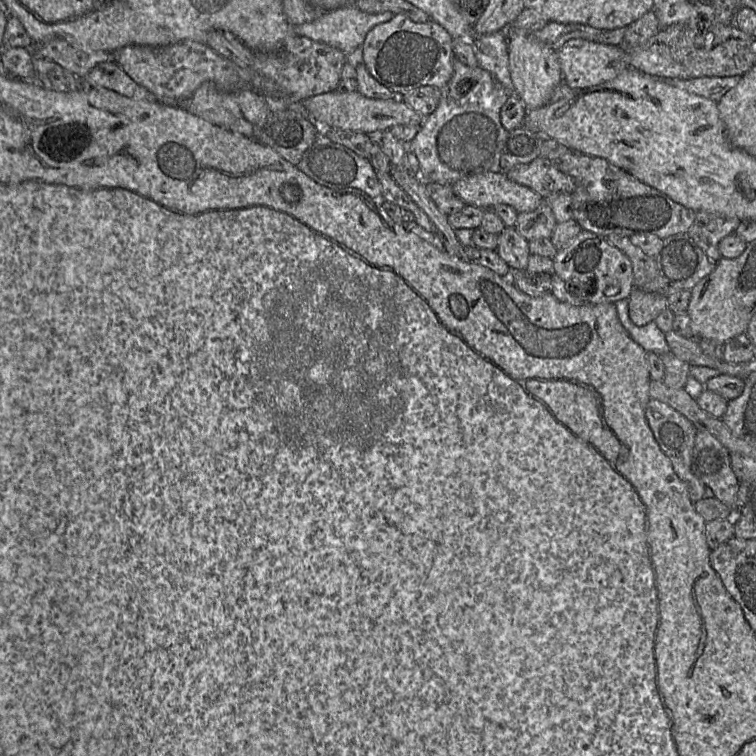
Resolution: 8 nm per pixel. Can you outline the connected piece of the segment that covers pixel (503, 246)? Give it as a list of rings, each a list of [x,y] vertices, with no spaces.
[[[505,227],[498,235],[496,252],[511,270],[525,270],[530,256],[529,241],[514,227]]]

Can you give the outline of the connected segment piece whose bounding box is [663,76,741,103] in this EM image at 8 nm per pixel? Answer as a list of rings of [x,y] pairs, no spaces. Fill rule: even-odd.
[[[727,76],[727,77],[701,77],[690,80],[679,79],[663,79],[669,84],[685,90],[689,93],[693,93],[715,102],[719,102],[720,99],[731,88],[735,87],[741,76]]]

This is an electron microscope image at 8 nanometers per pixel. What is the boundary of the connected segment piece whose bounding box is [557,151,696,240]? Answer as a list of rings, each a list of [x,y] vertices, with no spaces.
[[[569,151],[558,160],[557,168],[576,182],[576,189],[571,194],[574,219],[583,230],[601,237],[639,234],[655,235],[664,240],[669,236],[687,233],[694,223],[695,211],[673,201],[666,194],[603,158]]]

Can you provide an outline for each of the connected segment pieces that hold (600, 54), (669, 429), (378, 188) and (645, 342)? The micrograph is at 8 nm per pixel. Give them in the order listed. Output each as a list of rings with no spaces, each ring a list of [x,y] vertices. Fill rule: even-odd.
[[[584,39],[567,41],[557,52],[563,82],[573,90],[585,90],[615,79],[629,68],[626,53],[618,46],[599,44]]]
[[[650,399],[647,404],[645,416],[649,428],[662,452],[669,458],[677,476],[684,481],[689,490],[692,502],[706,498],[713,498],[713,491],[706,487],[692,473],[691,456],[695,443],[697,429],[675,409],[658,400]]]
[[[320,132],[305,151],[296,167],[320,185],[331,189],[354,188],[371,198],[382,195],[382,186],[369,159],[361,157],[347,147],[331,141]]]
[[[623,299],[615,303],[618,318],[630,337],[639,344],[646,352],[654,352],[657,355],[669,353],[665,333],[650,322],[644,326],[637,326],[629,318],[629,300]]]

